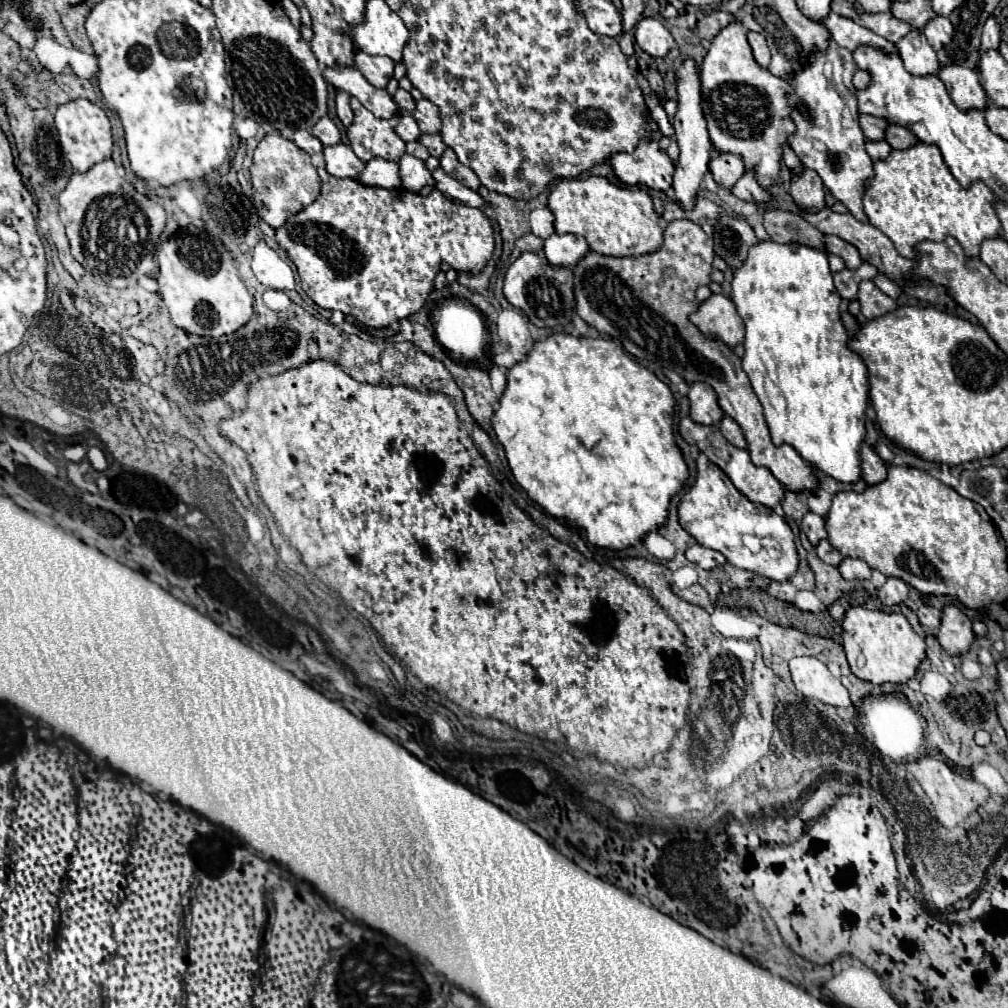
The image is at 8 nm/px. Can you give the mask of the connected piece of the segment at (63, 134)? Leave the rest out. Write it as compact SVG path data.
M71 100L67 104L61 104L55 114L55 128L59 134L63 159L71 162L73 170L87 172L93 164L111 156L111 148L113 148L111 124L101 106L89 100Z

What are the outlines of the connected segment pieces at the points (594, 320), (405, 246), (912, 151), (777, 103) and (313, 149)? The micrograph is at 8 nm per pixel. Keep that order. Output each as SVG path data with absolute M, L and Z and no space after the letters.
M691 220L669 222L669 226L665 228L665 242L663 242L661 250L653 252L653 254L643 254L637 258L611 258L611 256L591 252L573 268L577 314L589 326L597 328L599 332L609 334L615 340L623 338L623 342L625 342L623 348L629 354L633 354L635 358L659 362L663 368L675 370L687 384L695 384L695 382L709 384L715 390L723 412L729 418L733 418L739 424L739 428L743 430L745 440L749 444L749 454L751 454L753 464L769 468L771 474L791 492L813 492L815 488L819 488L817 472L795 452L793 446L783 444L777 448L771 442L761 402L757 400L757 396L751 388L751 382L749 382L745 370L741 368L741 360L735 358L735 352L715 340L703 338L703 334L699 332L699 328L693 322L689 322L689 336L687 336L687 318L691 312L695 312L699 308L699 304L695 300L695 290L701 284L711 284L713 258L715 258L713 240L703 232L701 226L697 226Z
M321 154L313 156L313 164L323 180L321 194L313 204L305 206L277 228L275 240L297 266L305 294L321 308L355 316L365 326L385 328L425 306L443 260L449 262L453 270L473 276L481 274L491 260L495 250L495 230L483 210L457 204L445 198L437 188L433 188L429 196L419 196L405 188L371 188L353 178L335 178L325 170Z
M915 144L907 150L893 150L885 160L875 162L875 176L867 182L867 192L863 196L865 214L869 222L879 228L885 236L891 238L897 252L903 258L915 258L915 246L923 240L941 242L947 236L953 236L965 250L967 258L975 258L979 254L979 246L985 238L1001 236L1001 222L995 214L995 196L983 182L973 182L971 188L961 188L961 184L949 172L941 150L933 144Z
M735 22L713 38L701 64L701 106L713 148L723 154L737 154L743 160L745 170L755 174L757 184L761 188L769 188L779 178L783 148L787 146L787 138L793 134L793 120L789 120L787 100L789 84L753 60L745 34L745 26Z
M295 130L293 142L295 142L301 150L305 150L307 154L311 154L311 156L323 150L323 144L321 144L311 132L307 132L307 130Z

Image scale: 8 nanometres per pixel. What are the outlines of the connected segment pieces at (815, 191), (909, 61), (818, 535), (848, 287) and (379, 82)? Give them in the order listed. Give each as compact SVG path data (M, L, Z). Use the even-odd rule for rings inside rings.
M809 168L791 180L791 196L801 212L817 212L825 208L825 186L817 172Z
M915 30L907 36L903 36L897 42L897 48L899 48L899 56L909 72L913 72L917 76L929 76L929 72L933 72L933 76L939 74L941 66L937 62L935 50L929 46L923 32Z
M807 512L807 514L803 516L801 528L803 528L803 532L807 534L807 538L809 538L809 542L811 542L813 546L817 546L819 540L827 538L825 518L823 518L823 516L817 516L817 514L813 514L813 512Z
M863 262L857 269L845 268L841 272L834 273L833 280L841 298L857 298L859 283L875 276L877 276L875 266L871 266L869 262Z
M357 52L355 66L375 88L385 88L393 76L393 60L389 60L387 56L371 56L365 52Z

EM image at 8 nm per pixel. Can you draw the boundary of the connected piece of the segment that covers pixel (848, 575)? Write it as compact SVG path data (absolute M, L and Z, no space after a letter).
M843 558L839 564L839 572L845 580L865 580L871 578L871 568L857 558Z

